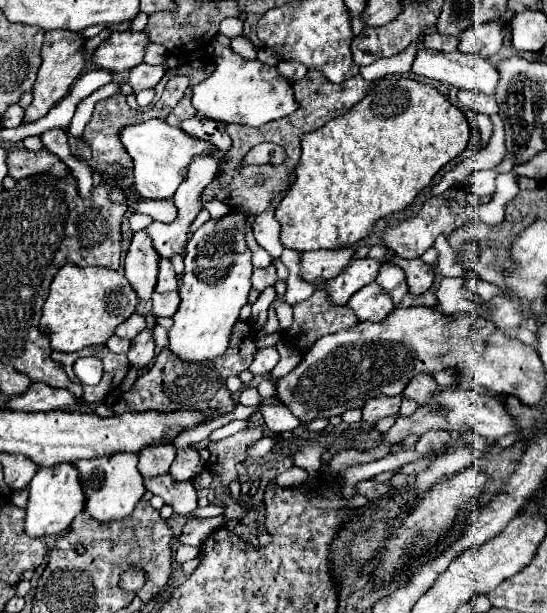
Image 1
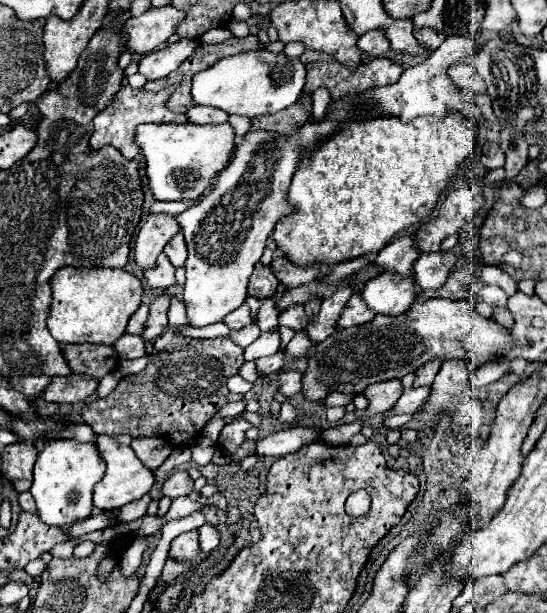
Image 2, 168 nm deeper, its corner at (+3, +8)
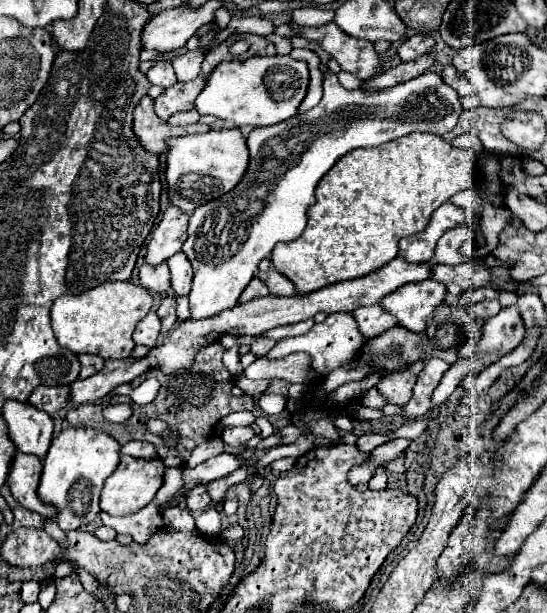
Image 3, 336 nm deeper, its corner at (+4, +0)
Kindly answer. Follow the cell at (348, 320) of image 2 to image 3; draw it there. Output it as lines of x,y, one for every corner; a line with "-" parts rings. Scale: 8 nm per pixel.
361,306
353,312
361,334
365,334
365,338
375,338
381,336
385,330
399,326
399,322
395,320
395,316
391,316
387,310
383,310
381,306

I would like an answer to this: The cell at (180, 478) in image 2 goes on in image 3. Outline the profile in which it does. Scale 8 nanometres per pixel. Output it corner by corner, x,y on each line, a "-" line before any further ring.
205,486
193,488
193,492
189,492
189,496
185,496
185,502
187,502
187,508
189,508
191,512
207,510
207,508
211,506
211,498
209,498

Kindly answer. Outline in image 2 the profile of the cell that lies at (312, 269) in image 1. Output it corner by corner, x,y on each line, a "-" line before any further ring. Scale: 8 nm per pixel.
276,256
272,260
272,272
280,280
280,284
286,286
286,288
296,288
296,286
310,284
312,280
316,280
318,270
320,270
318,264
314,264
314,266
296,266
294,262
286,260
286,256

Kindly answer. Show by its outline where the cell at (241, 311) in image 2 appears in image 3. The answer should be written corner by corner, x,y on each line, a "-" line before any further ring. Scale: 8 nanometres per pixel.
236,344
233,348
225,350
223,353
223,364
227,370
243,370
241,368
241,362
239,362
239,345

